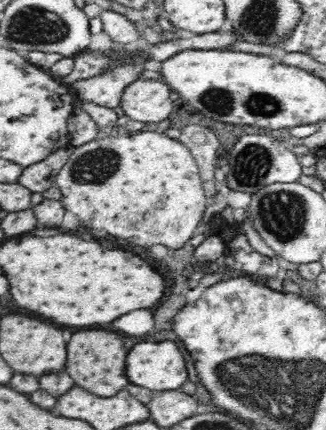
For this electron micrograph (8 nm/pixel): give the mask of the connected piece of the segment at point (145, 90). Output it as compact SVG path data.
M137 79L125 87L120 106L131 120L161 122L173 110L170 91L163 80Z

